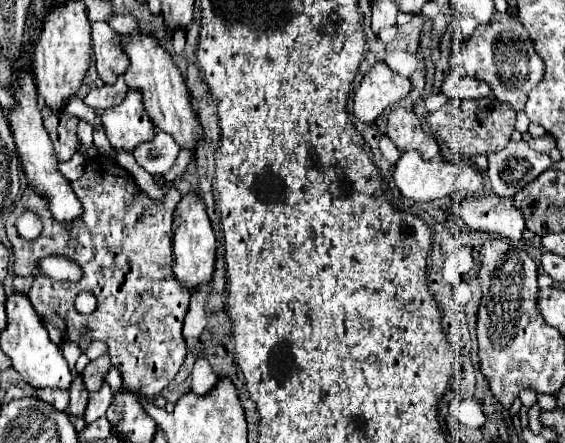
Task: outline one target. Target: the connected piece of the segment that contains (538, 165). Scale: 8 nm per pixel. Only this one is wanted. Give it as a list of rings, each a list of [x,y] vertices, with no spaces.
[[[521,140],[509,142],[507,148],[489,154],[487,176],[495,194],[513,196],[549,168],[549,156],[531,150],[529,144]]]

